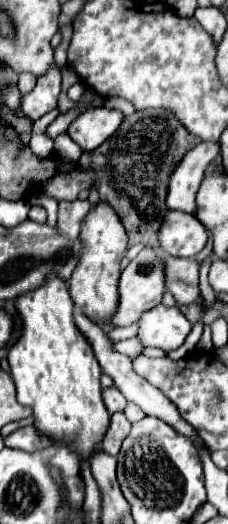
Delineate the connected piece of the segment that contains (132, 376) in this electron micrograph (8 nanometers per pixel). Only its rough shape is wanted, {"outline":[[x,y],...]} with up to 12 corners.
{"outline":[[75,308],[101,370],[147,416],[205,446],[175,404],[143,380],[129,356],[113,350],[105,330]]}

